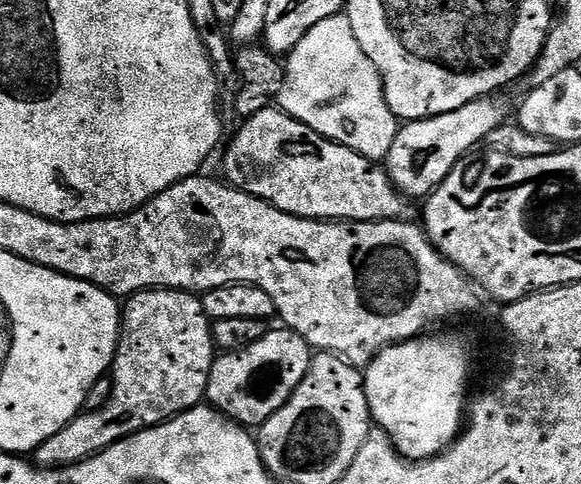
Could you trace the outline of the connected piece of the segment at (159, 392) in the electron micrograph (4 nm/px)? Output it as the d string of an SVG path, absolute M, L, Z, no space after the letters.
M151 289L137 291L136 294L129 296L125 303L126 311L124 307L121 312L122 330L112 364L114 384L110 400L100 409L79 414L74 422L60 429L60 433L40 444L32 455L33 462L39 468L71 467L73 463L83 463L93 455L99 455L116 441L128 439L138 431L160 425L167 419L190 410L191 407L199 406L206 399L206 386L216 358L216 348L212 320L202 308L201 298L188 291Z

